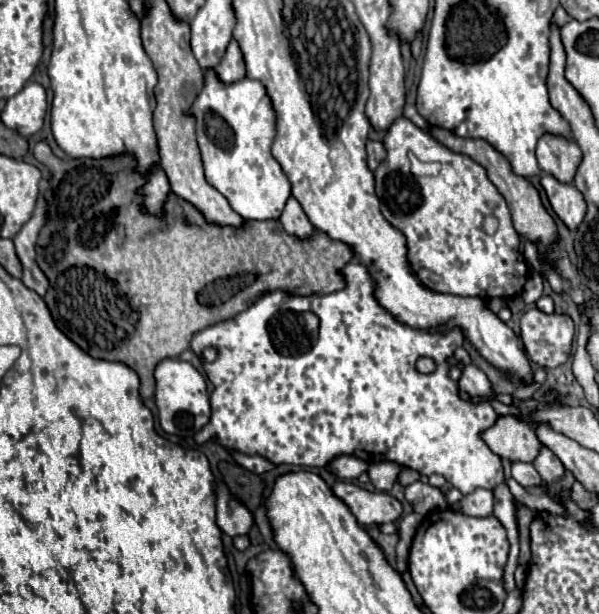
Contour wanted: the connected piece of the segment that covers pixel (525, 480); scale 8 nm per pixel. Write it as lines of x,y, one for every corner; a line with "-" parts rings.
512,461
512,477
522,485
522,487
536,487
540,485
540,475
536,473
532,463
522,463
522,461

